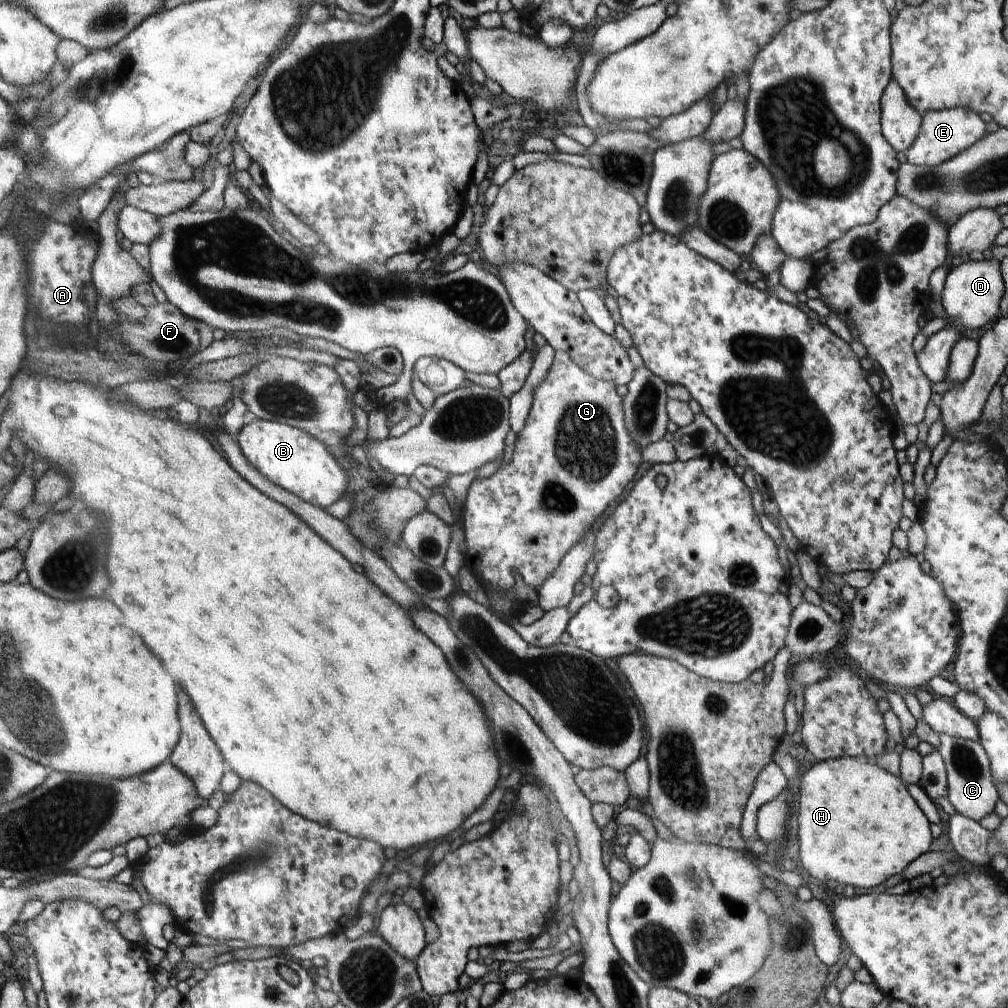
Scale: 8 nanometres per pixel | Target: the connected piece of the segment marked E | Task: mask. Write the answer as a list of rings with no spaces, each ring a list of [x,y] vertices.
[[[964,107],[943,111],[928,111],[921,116],[921,127],[916,140],[908,149],[907,162],[918,166],[938,166],[970,148],[986,135],[986,123],[978,113]]]

